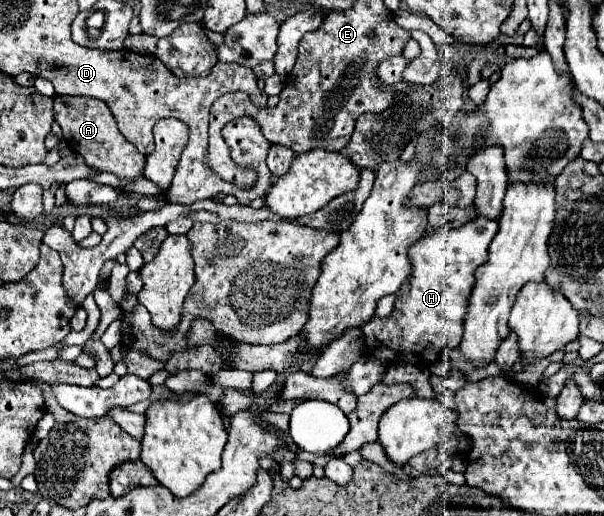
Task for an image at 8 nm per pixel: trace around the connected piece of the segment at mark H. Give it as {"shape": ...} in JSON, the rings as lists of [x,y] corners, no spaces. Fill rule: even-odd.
{"shape":[[[478,217],[452,231],[434,231],[432,235],[422,237],[410,249],[412,273],[406,285],[398,291],[394,311],[388,317],[372,317],[370,323],[362,327],[366,353],[376,359],[390,359],[388,363],[416,363],[428,365],[436,362],[444,349],[456,349],[462,339],[462,319],[466,315],[466,297],[474,287],[474,271],[486,261],[490,239],[494,239],[498,231],[498,223],[486,217]]]}

